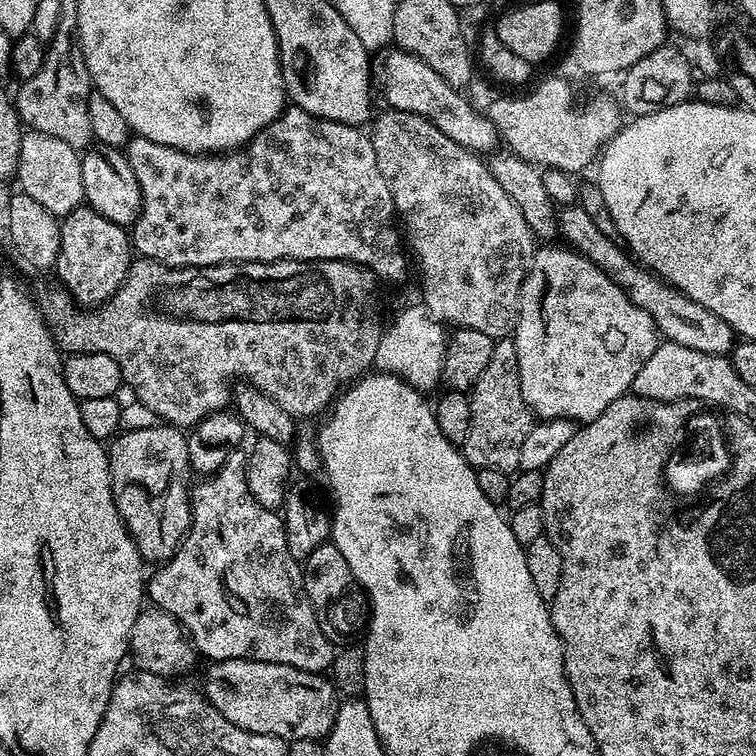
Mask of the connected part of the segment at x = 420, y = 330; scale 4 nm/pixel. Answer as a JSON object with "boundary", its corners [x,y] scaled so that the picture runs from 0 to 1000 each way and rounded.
{"boundary":[[[534,407],[519,423],[519,430],[509,433],[503,442],[500,463],[495,478],[496,485],[519,497],[530,497],[542,511],[558,520],[583,507],[585,474],[590,454],[590,434],[581,423],[566,414],[565,407]]]}

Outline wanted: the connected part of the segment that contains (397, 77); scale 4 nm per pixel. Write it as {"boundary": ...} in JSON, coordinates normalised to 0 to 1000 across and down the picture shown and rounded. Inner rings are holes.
{"boundary":[[[519,66],[519,70],[503,85],[500,111],[501,115],[503,111],[508,115],[508,127],[517,142],[561,153],[574,167],[579,167],[585,177],[590,177],[612,196],[635,204],[639,202],[639,196],[651,198],[663,189],[664,181],[649,159],[614,128],[615,123],[610,118],[597,116],[579,97],[569,87],[563,87],[563,82],[558,82],[540,69]]]}

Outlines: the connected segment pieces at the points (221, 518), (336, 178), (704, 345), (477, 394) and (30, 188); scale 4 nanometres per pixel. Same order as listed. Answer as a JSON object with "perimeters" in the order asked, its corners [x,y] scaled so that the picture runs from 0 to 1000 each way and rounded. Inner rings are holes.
{"perimeters":[[[[303,597],[299,611],[287,624],[279,630],[266,634],[265,642],[255,644],[251,651],[254,663],[254,693],[249,698],[249,705],[238,720],[238,726],[216,749],[208,750],[206,757],[200,758],[198,766],[193,772],[193,788],[205,803],[216,810],[224,810],[245,836],[249,837],[254,856],[259,858],[266,869],[270,868],[275,876],[290,876],[292,873],[340,873],[341,876],[362,876],[364,878],[377,878],[389,881],[394,886],[406,889],[433,890],[439,882],[439,869],[442,866],[442,853],[438,847],[426,839],[426,828],[421,828],[421,817],[413,806],[410,791],[402,783],[402,754],[398,742],[390,741],[384,733],[384,722],[378,722],[378,701],[376,689],[361,673],[341,669],[325,643],[325,627],[323,618],[328,615],[328,604],[321,597]]],[[[381,140],[372,148],[370,155],[353,164],[327,194],[319,193],[290,204],[266,204],[242,201],[234,196],[214,193],[209,188],[198,188],[198,183],[192,180],[176,179],[167,192],[167,205],[172,214],[172,225],[177,225],[177,235],[183,235],[183,251],[188,254],[185,287],[172,302],[173,327],[187,340],[208,344],[226,354],[271,354],[279,349],[302,349],[307,344],[335,344],[336,347],[460,344],[464,349],[478,349],[481,354],[487,354],[504,372],[529,370],[540,360],[541,340],[533,339],[537,328],[532,321],[530,308],[526,306],[526,287],[521,262],[516,257],[516,246],[511,235],[505,235],[505,225],[500,225],[500,209],[495,209],[491,179],[472,165],[427,159],[419,153],[411,153],[409,148],[398,143]]],[[[746,272],[739,276],[735,286],[735,300],[739,311],[747,312],[750,321],[769,339],[774,339],[786,352],[791,352],[808,370],[823,382],[865,426],[869,440],[880,451],[897,458],[913,458],[913,463],[929,463],[934,468],[955,471],[964,467],[971,458],[971,440],[968,433],[950,415],[934,410],[923,399],[918,399],[907,389],[882,376],[865,360],[858,360],[851,349],[843,347],[811,313],[796,310],[786,288],[775,283],[766,272]]],[[[661,447],[652,454],[648,479],[643,479],[643,489],[638,489],[632,505],[624,509],[619,530],[622,532],[622,574],[616,574],[611,589],[614,604],[631,622],[647,619],[651,624],[681,626],[688,618],[685,595],[690,593],[690,583],[704,566],[706,552],[690,526],[685,500],[685,468],[676,447]]],[[[33,173],[28,183],[26,212],[22,214],[20,237],[26,237],[25,253],[40,257],[45,267],[61,272],[66,283],[83,288],[99,275],[112,269],[108,246],[107,202],[102,197],[87,193],[78,183],[66,183],[66,177]]]]}

